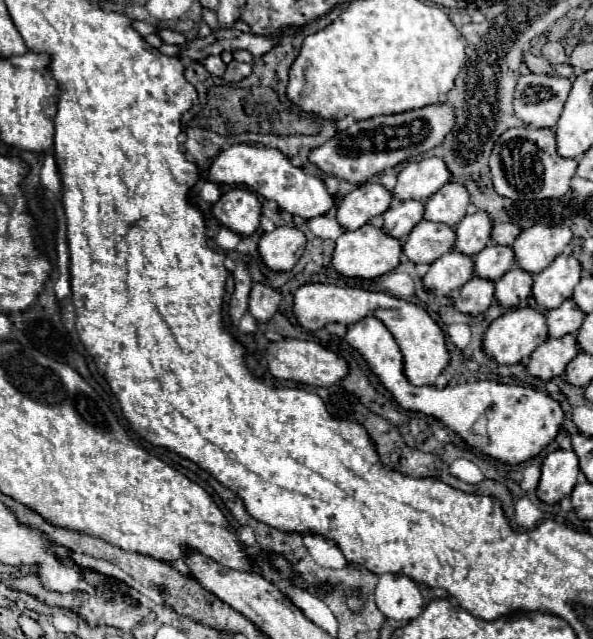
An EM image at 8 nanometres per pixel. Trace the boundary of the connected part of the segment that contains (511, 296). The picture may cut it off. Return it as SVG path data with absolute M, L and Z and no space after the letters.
M513 266L503 274L501 280L495 282L495 300L501 306L515 308L531 296L531 286L533 286L533 276Z

